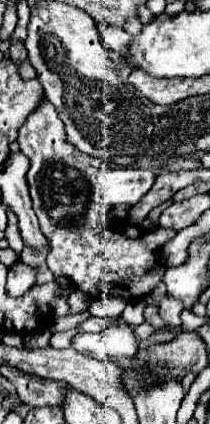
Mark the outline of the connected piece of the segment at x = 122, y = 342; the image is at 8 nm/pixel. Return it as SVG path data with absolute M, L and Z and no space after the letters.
M131 325L107 327L99 333L79 333L73 339L73 349L95 359L111 359L117 355L135 355L139 339Z

